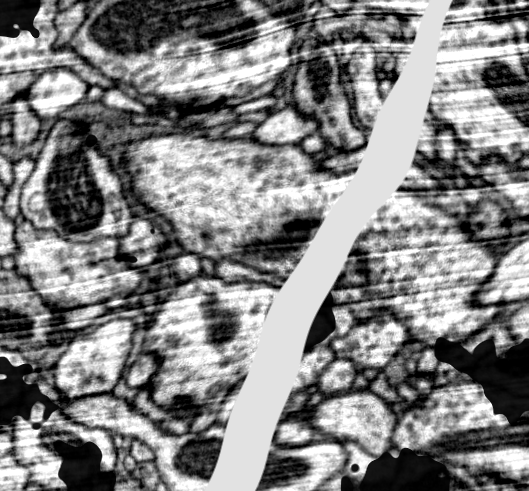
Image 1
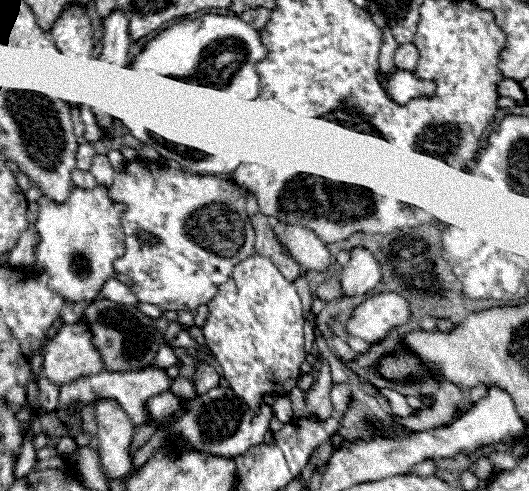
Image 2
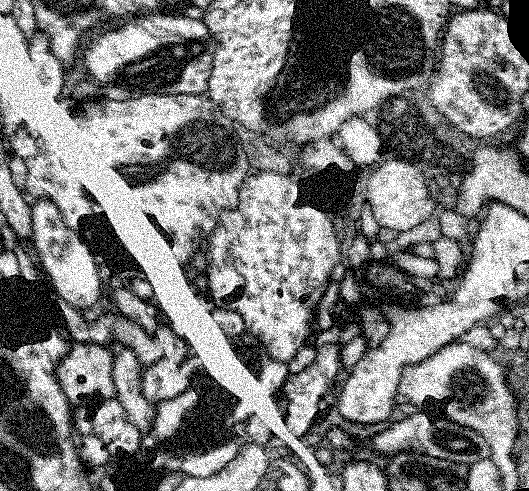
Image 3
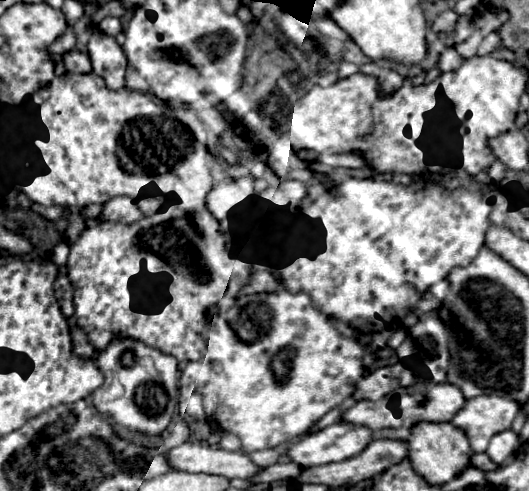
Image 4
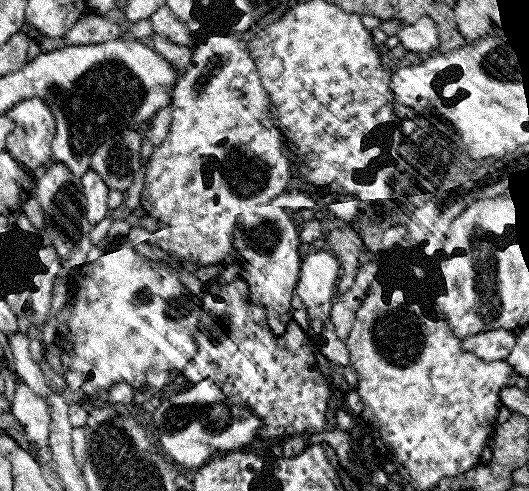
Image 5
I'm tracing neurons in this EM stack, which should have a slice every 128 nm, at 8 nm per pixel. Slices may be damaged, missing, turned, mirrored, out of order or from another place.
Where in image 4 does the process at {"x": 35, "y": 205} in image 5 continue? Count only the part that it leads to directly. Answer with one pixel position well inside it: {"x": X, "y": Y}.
{"x": 398, "y": 434}

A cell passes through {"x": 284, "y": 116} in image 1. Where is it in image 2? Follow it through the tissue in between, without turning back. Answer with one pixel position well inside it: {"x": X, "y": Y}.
{"x": 359, "y": 277}

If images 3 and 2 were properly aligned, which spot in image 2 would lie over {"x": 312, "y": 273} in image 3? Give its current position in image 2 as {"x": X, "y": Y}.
{"x": 291, "y": 363}

